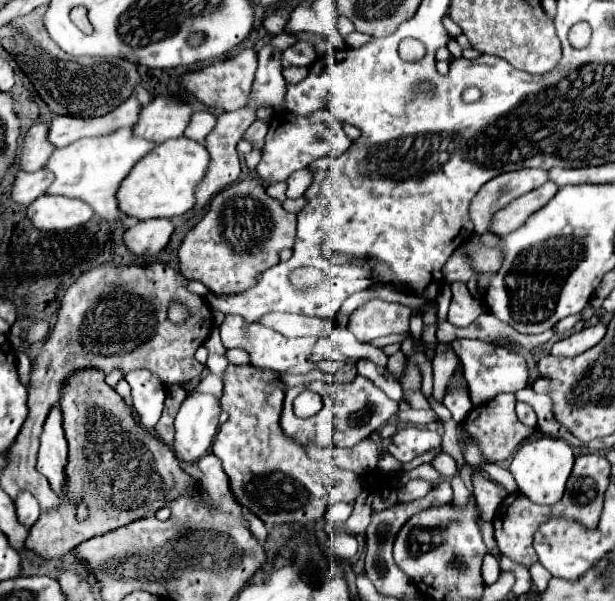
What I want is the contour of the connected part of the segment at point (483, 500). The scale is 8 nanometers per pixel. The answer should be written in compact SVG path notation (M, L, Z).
M472 466L472 469L474 473L473 495L481 511L481 519L492 522L493 517L495 517L499 509L499 503L507 497L507 491L493 481L485 479L485 477L481 475L482 469L480 467Z

